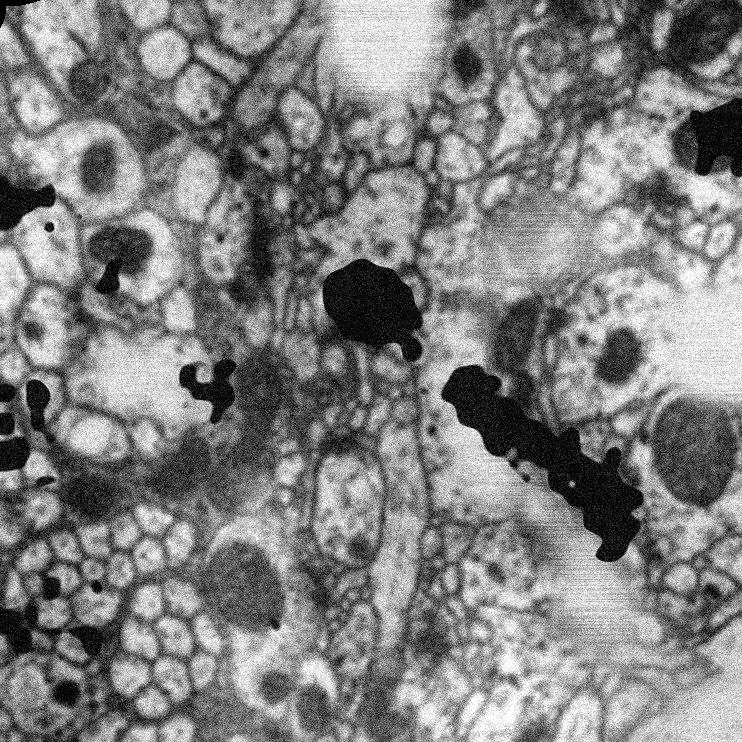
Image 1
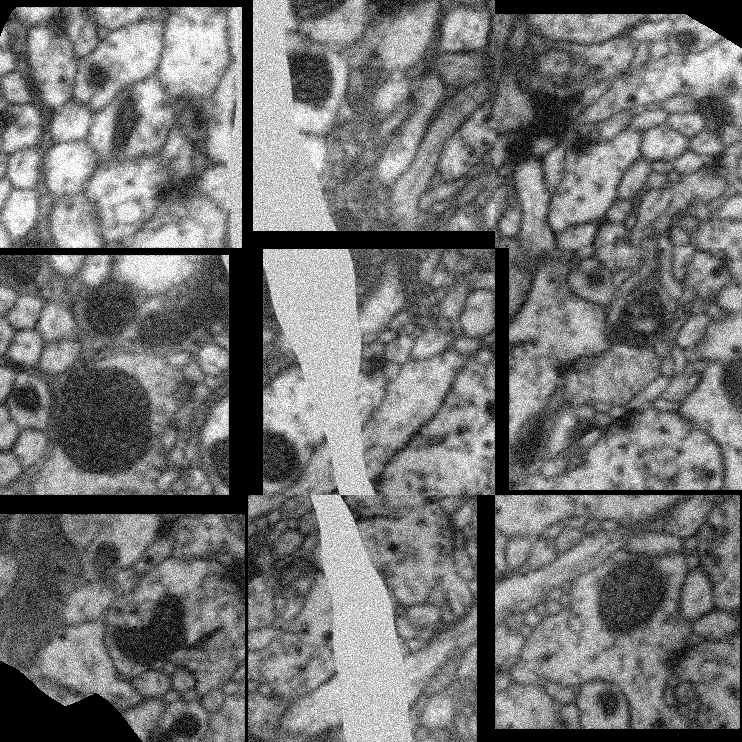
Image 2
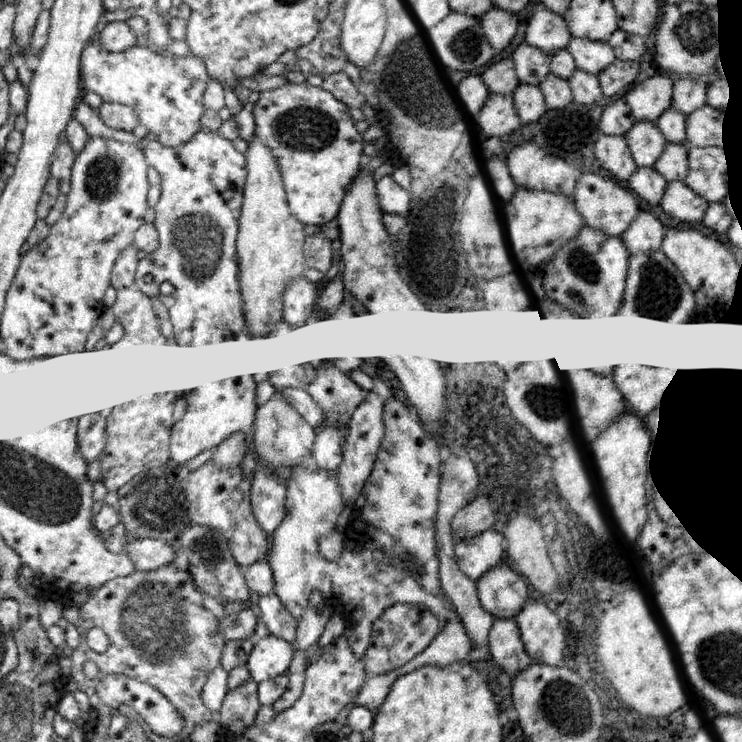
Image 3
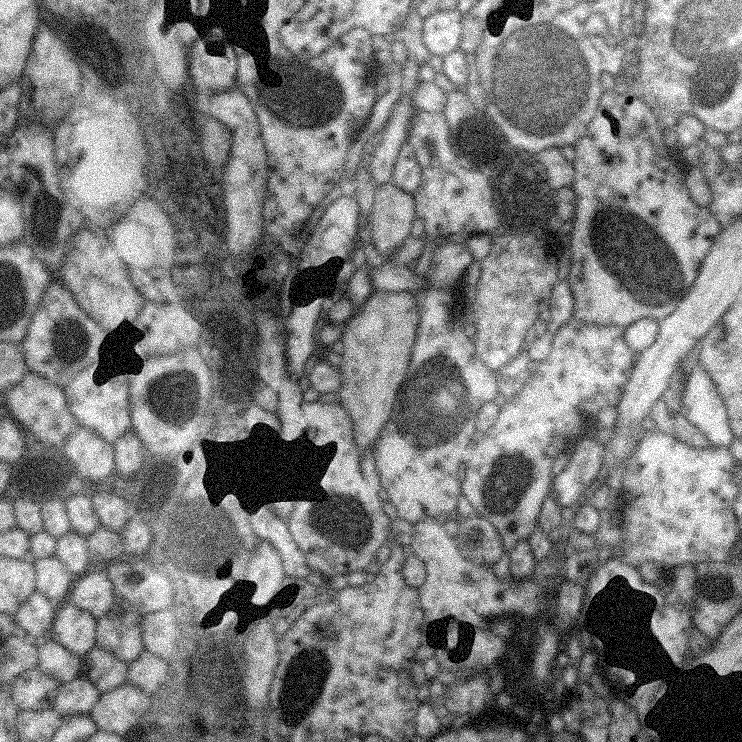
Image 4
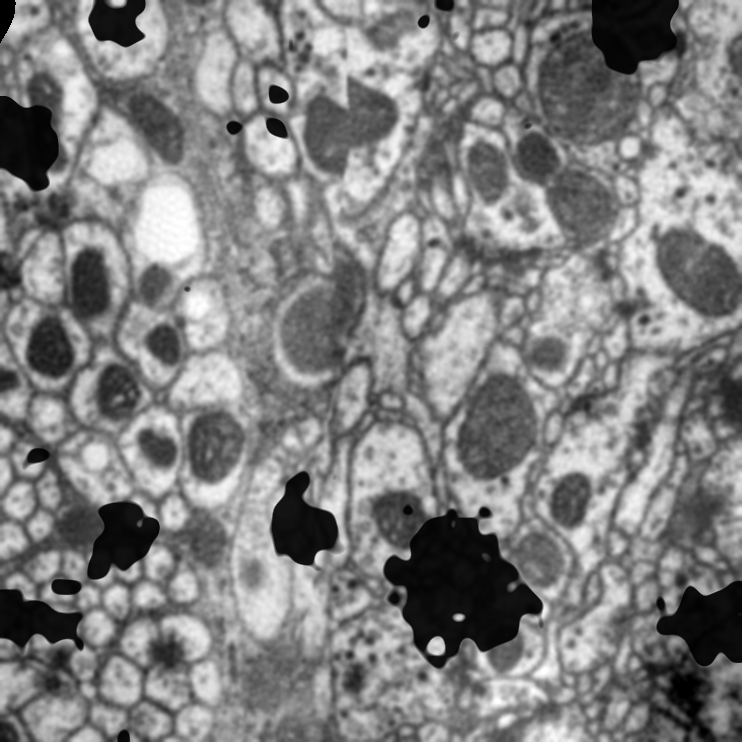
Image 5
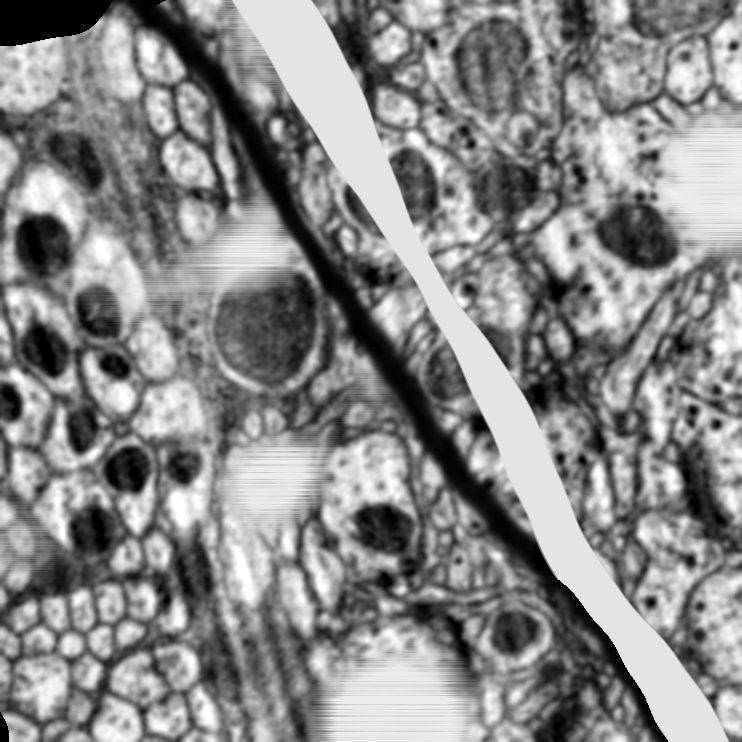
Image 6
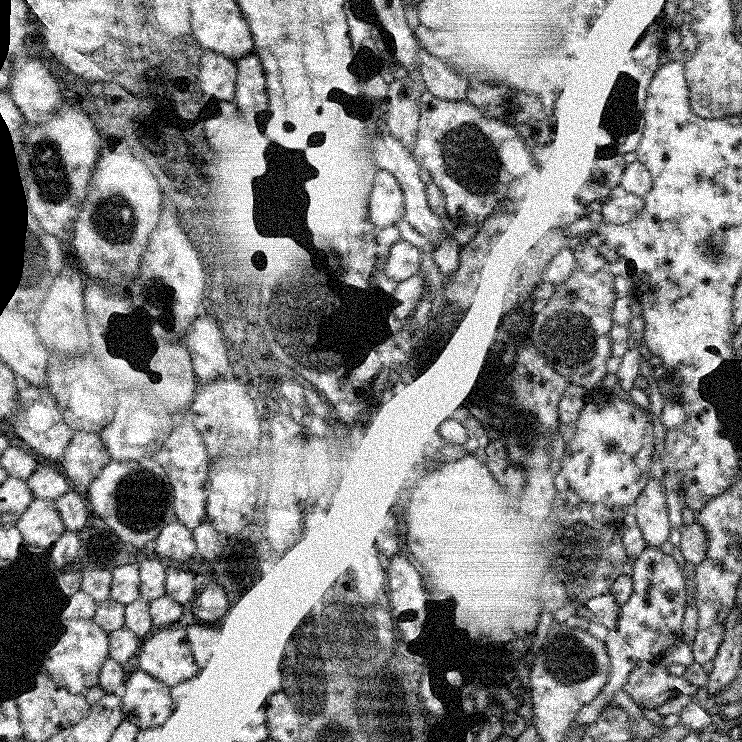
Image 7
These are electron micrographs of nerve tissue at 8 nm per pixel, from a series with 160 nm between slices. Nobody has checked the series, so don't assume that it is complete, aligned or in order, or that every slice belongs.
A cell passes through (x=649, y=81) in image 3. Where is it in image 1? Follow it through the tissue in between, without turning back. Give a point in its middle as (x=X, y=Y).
(x=3, y=530)

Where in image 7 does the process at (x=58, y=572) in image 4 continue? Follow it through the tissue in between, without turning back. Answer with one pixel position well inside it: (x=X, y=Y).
(x=124, y=646)

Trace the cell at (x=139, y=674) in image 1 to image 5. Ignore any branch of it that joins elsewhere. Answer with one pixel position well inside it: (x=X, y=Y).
(x=115, y=722)

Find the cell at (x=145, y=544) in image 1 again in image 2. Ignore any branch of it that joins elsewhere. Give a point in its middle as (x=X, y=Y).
(x=25, y=350)

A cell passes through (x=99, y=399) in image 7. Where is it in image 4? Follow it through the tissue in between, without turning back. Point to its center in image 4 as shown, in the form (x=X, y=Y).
(x=7, y=284)

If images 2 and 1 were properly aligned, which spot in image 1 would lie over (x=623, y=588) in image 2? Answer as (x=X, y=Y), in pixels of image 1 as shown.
(x=679, y=449)

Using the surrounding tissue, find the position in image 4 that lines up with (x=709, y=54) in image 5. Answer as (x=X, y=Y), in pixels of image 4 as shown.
(x=650, y=44)

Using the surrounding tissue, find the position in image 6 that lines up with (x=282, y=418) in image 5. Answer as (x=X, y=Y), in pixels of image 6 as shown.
(x=248, y=414)

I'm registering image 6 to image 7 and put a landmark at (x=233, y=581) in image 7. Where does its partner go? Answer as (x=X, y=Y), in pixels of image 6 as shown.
(x=192, y=609)

